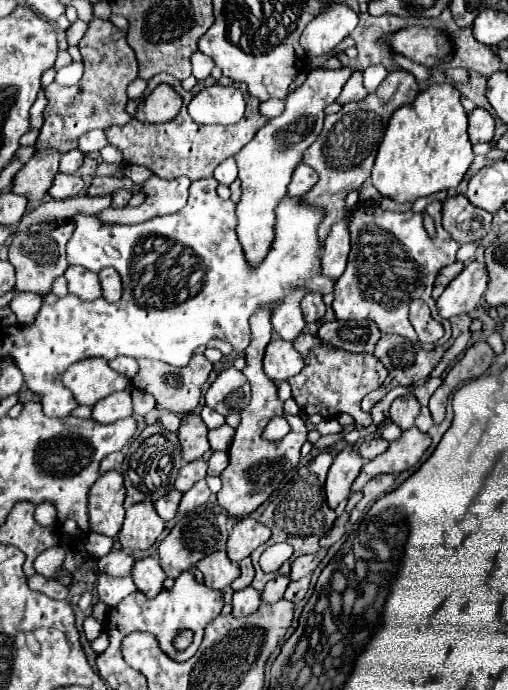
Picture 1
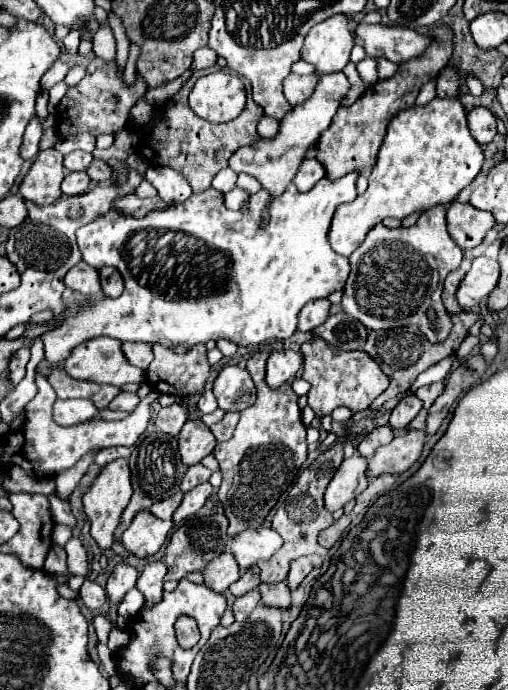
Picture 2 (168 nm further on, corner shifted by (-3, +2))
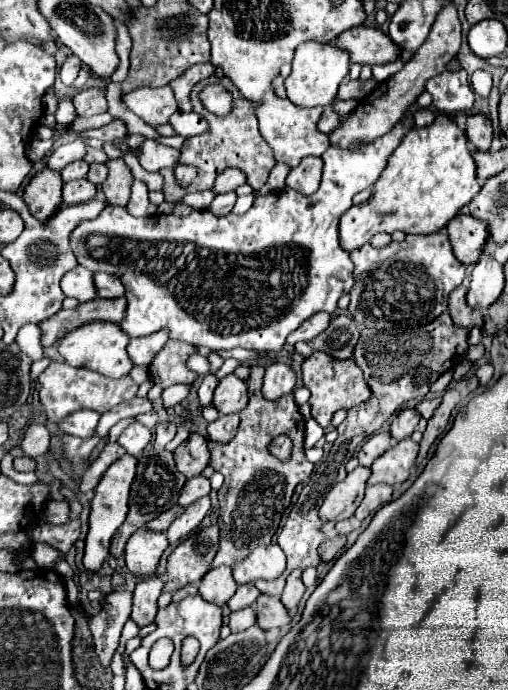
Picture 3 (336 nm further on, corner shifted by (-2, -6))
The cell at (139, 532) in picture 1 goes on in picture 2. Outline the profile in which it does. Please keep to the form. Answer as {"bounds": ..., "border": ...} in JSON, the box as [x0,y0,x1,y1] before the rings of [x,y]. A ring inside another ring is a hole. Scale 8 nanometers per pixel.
{"bounds":[123,512,173,558],"border":[[[139,512],[131,526],[123,532],[123,546],[137,558],[153,556],[167,540],[173,528],[171,520],[159,520],[151,512]]]}

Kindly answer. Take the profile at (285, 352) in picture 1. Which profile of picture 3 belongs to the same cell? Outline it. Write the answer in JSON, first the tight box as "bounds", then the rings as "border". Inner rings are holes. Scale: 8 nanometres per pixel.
{"bounds":[262,362,296,400],"border":[[[274,362],[266,368],[264,374],[264,384],[262,384],[262,394],[266,400],[276,400],[288,392],[294,390],[296,384],[296,374],[288,364]]]}

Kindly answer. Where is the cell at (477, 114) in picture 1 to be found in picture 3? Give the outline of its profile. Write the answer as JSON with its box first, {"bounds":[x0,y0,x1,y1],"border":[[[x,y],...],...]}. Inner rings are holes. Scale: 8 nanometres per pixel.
{"bounds":[466,114,492,152],"border":[[[474,114],[466,120],[466,136],[480,150],[486,152],[492,142],[492,122],[486,114]]]}

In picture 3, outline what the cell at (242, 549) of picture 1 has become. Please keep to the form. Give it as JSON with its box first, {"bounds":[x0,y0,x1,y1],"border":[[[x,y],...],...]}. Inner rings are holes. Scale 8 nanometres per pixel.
{"bounds":[234,544,286,584],"border":[[[268,544],[262,548],[254,548],[246,560],[234,566],[234,580],[238,584],[250,584],[258,578],[274,580],[286,568],[286,556],[278,544]]]}

